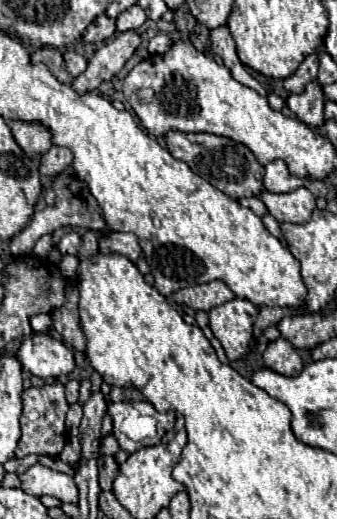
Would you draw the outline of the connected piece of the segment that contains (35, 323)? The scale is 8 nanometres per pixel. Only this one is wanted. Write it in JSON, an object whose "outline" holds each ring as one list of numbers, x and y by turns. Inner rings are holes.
{"outline":[[38,314,30,320,30,324,32,324,34,332,46,332,52,328,52,318,48,314]]}

